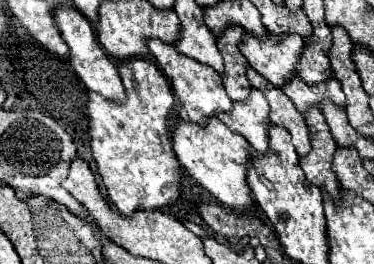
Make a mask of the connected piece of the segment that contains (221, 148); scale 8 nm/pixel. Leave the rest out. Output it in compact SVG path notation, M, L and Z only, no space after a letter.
M213 116L207 120L205 126L185 120L175 122L171 140L173 140L173 152L181 162L181 166L203 188L207 188L223 206L229 206L231 210L249 210L253 206L253 196L245 182L247 162L251 160L251 154L247 152L249 142L243 136L229 130L221 120Z

